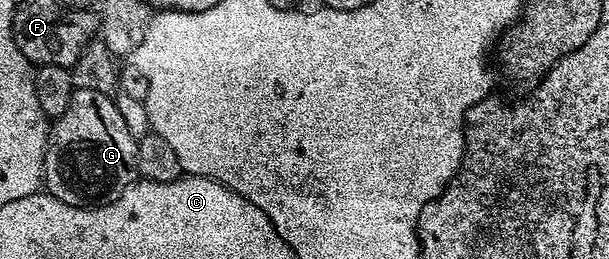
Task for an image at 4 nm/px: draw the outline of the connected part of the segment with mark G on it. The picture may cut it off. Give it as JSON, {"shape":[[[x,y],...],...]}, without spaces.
{"shape":[[[79,89],[74,91],[71,106],[61,116],[56,117],[49,133],[49,145],[45,148],[44,191],[67,202],[71,206],[92,208],[94,204],[110,204],[138,179],[137,142],[127,130],[123,115],[116,108],[113,96],[104,96],[95,90]]]}

